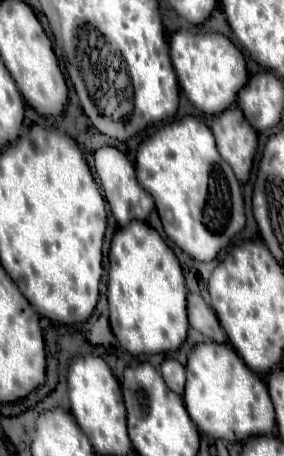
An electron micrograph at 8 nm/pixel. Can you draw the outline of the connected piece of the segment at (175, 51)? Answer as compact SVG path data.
M174 32L170 38L170 58L176 68L180 88L204 114L218 114L222 108L236 104L238 90L248 80L242 52L220 32Z

